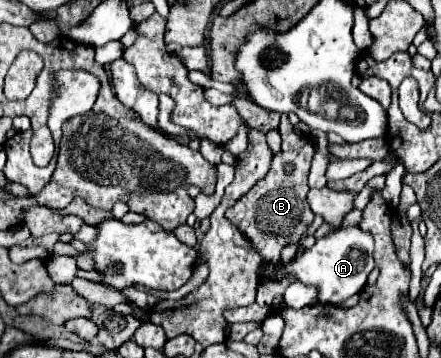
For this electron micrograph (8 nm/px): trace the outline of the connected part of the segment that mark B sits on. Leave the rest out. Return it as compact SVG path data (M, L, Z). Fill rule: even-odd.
M282 115L278 131L282 135L282 151L274 155L268 175L258 181L234 207L226 211L226 217L244 231L244 235L252 241L252 247L270 263L280 259L280 251L286 243L298 243L300 237L306 233L306 227L314 219L314 213L310 211L310 205L306 201L306 193L310 189L310 161L316 153L314 141L310 135L298 135L288 121L288 115ZM284 163L294 163L292 175L284 173Z

